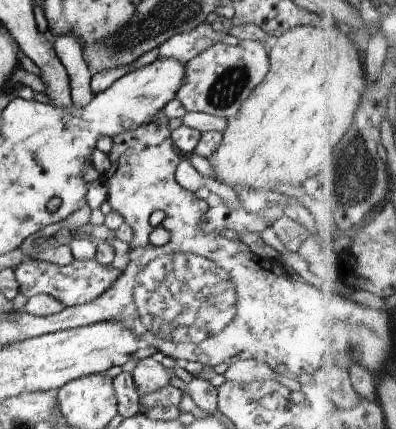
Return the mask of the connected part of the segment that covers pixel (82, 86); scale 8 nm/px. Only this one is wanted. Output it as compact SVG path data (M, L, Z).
M58 35L55 37L53 49L67 70L73 104L84 108L95 95L90 89L92 72L83 57L80 42L74 35Z

